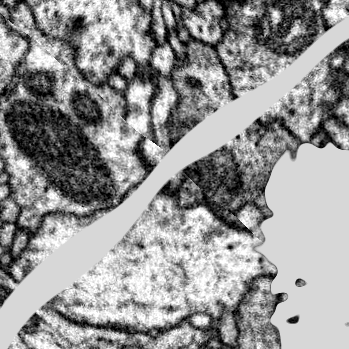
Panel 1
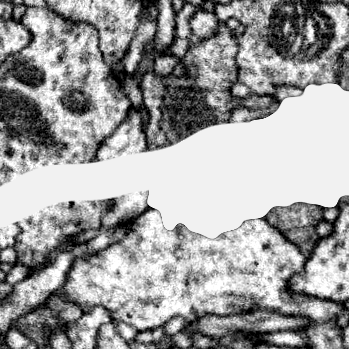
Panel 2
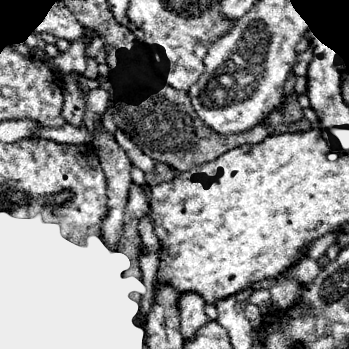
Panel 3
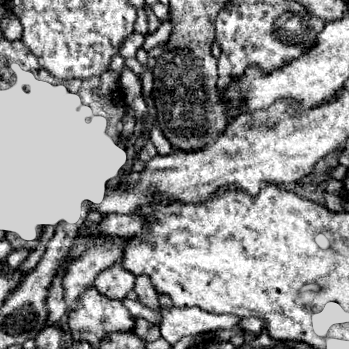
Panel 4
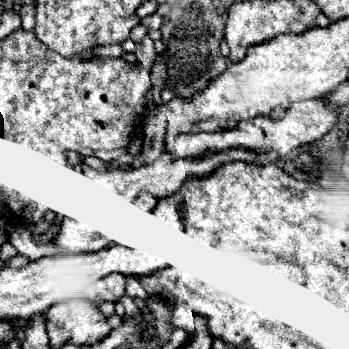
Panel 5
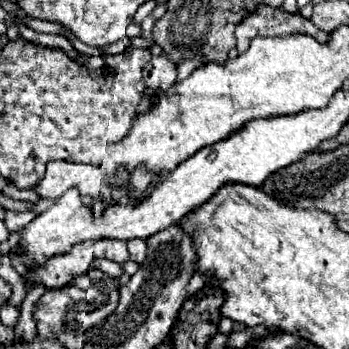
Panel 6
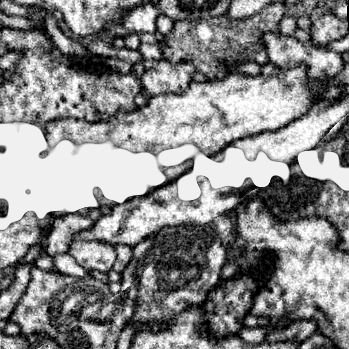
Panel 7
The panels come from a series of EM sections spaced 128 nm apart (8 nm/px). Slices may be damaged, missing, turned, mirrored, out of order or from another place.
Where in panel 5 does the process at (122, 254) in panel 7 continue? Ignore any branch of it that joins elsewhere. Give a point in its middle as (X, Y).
(134, 288)

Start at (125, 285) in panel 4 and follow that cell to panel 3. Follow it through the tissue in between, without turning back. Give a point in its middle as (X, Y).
(193, 307)

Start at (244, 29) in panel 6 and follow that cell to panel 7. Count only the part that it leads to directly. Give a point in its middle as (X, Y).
(285, 52)

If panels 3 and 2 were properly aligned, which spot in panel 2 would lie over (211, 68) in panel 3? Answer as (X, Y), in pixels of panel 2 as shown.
(264, 101)

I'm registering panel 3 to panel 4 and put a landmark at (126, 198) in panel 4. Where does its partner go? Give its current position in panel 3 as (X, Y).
(148, 222)

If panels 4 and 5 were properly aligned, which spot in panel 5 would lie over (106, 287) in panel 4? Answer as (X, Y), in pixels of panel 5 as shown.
(95, 302)

